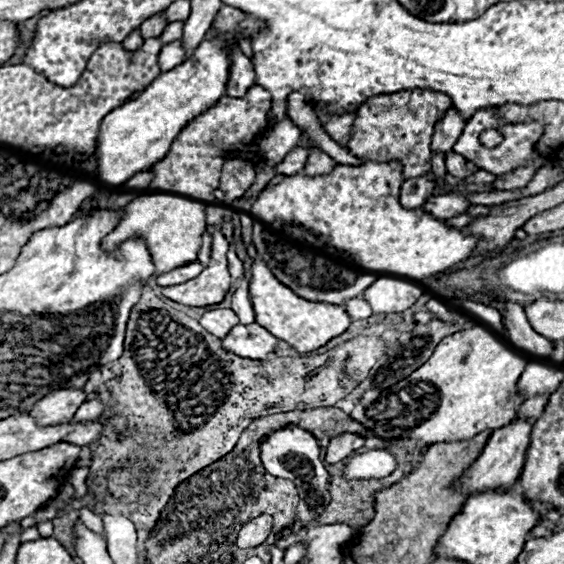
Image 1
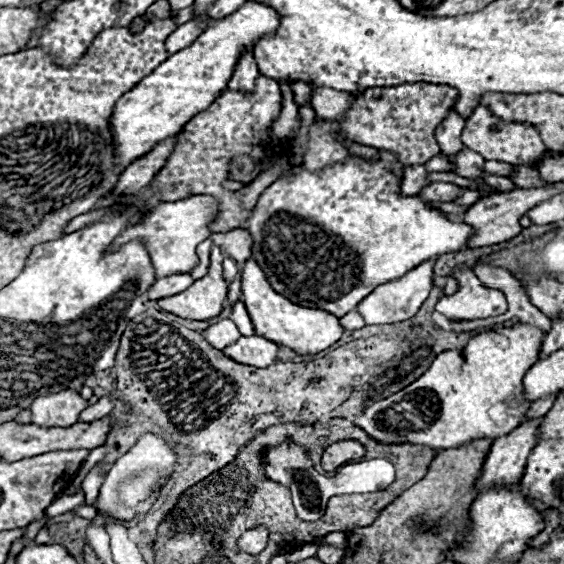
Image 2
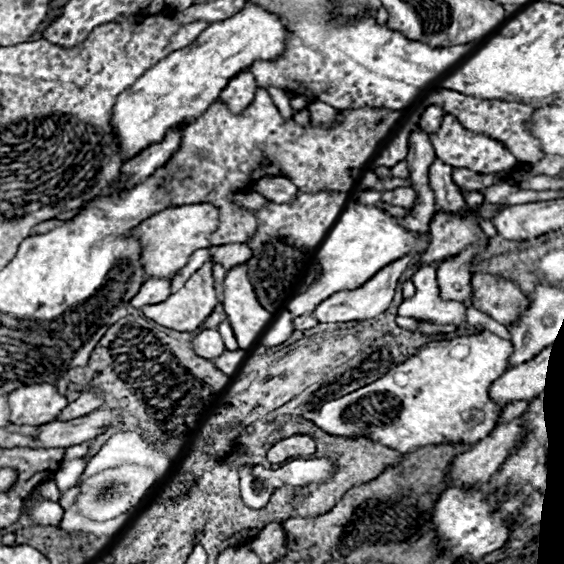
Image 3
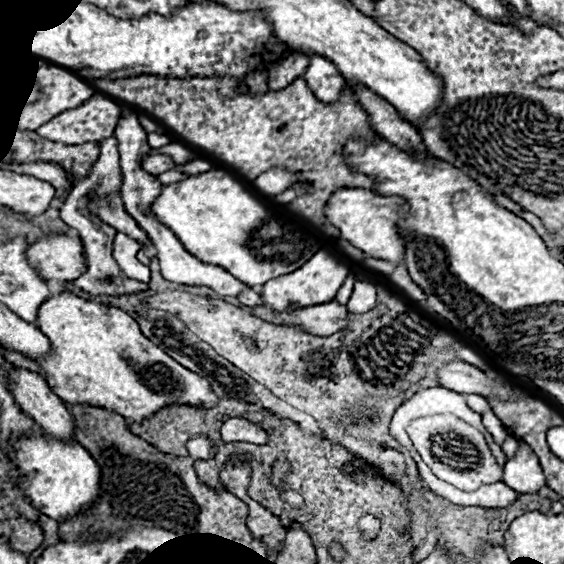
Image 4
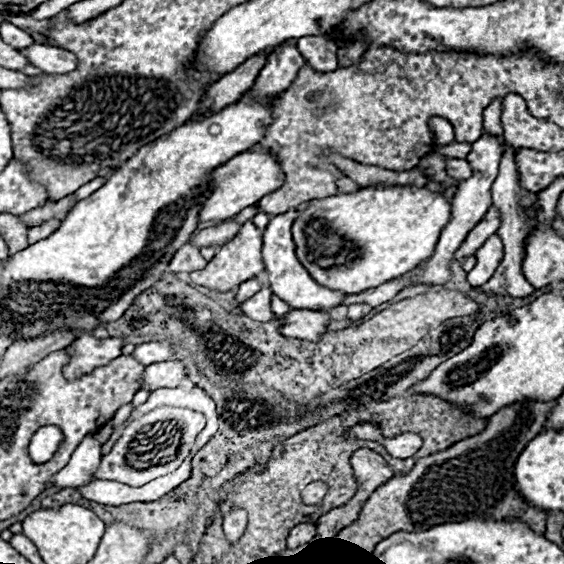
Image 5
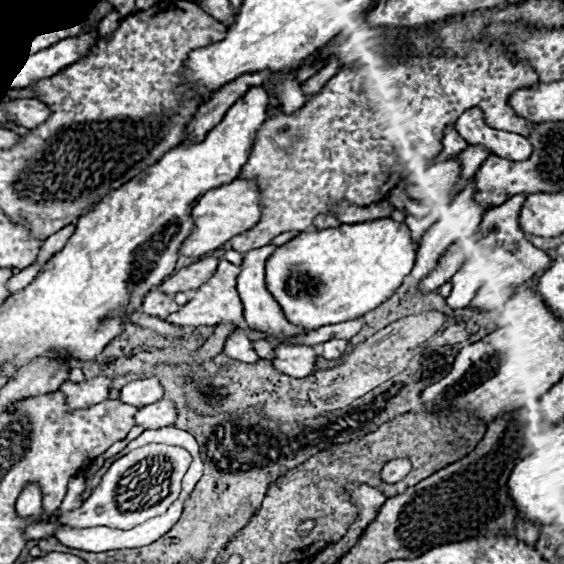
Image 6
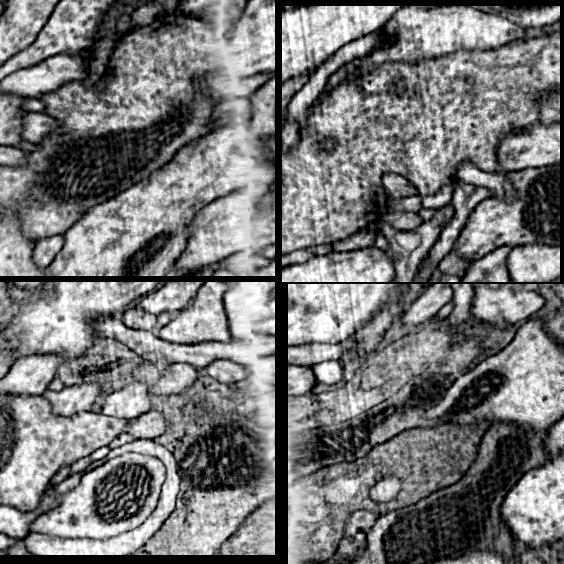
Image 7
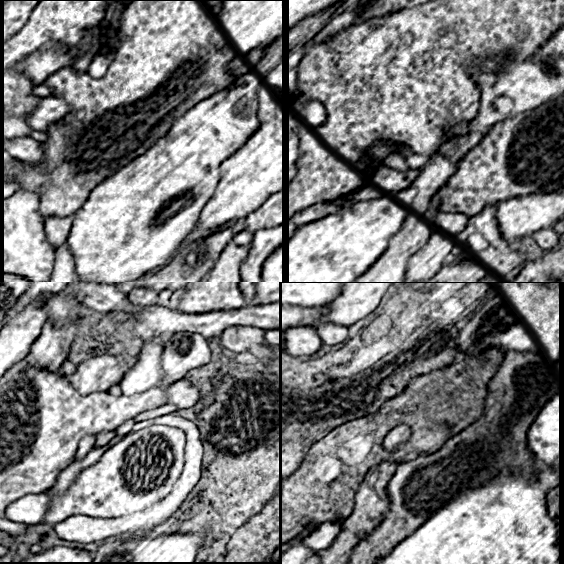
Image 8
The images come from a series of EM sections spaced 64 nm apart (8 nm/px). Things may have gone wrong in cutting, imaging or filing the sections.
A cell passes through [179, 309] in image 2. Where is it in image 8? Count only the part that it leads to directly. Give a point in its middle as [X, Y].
[218, 290]

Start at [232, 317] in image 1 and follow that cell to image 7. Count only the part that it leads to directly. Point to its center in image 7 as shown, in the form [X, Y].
[223, 371]

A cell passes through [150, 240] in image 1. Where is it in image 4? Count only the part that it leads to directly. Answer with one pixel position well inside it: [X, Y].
[368, 221]

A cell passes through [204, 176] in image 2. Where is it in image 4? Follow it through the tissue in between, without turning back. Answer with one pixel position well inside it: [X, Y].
[232, 138]

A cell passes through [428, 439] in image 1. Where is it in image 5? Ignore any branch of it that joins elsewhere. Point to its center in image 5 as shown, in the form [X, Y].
[528, 354]

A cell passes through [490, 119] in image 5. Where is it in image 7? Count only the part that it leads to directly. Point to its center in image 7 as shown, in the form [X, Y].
[437, 201]

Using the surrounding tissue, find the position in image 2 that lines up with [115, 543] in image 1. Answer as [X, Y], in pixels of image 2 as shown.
[114, 546]

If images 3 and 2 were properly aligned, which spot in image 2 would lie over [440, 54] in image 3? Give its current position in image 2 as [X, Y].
[434, 26]

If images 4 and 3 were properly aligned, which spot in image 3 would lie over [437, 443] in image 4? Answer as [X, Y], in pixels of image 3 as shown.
[131, 483]

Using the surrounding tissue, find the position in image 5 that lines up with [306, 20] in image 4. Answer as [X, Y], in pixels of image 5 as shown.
[303, 2]

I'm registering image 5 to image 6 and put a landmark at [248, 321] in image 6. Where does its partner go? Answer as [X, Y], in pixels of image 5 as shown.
[270, 284]

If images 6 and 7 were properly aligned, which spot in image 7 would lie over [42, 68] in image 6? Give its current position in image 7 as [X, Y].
[35, 80]

